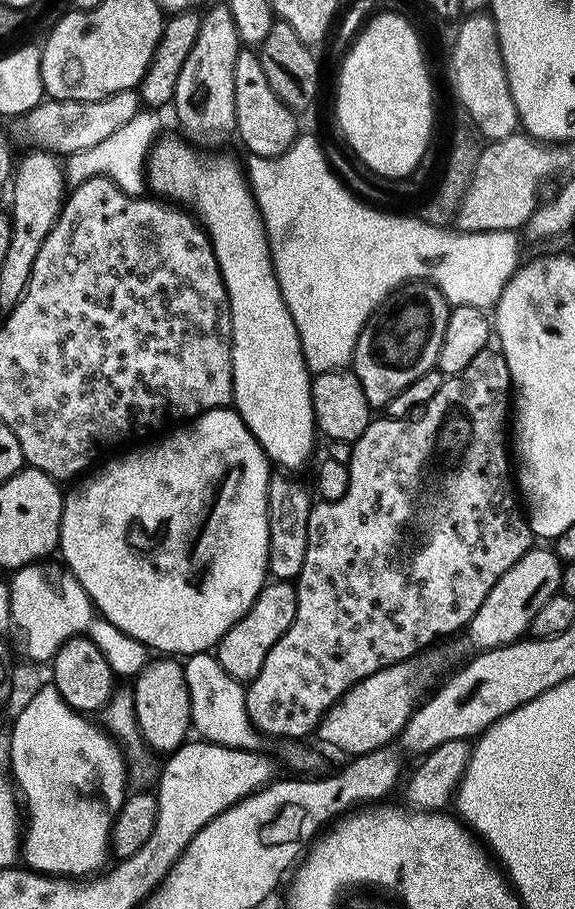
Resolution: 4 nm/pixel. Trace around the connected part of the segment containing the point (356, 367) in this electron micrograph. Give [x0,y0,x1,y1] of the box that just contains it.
[352,302,438,410]

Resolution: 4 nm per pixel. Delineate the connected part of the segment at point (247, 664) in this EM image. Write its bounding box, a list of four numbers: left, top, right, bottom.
[216,581,297,682]

